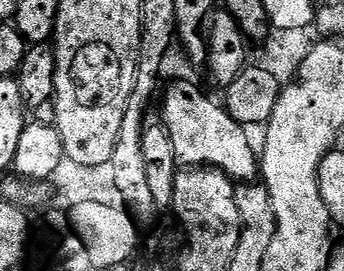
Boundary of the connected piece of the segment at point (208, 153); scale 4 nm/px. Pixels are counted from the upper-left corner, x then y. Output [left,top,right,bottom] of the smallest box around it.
[164,80,258,182]

